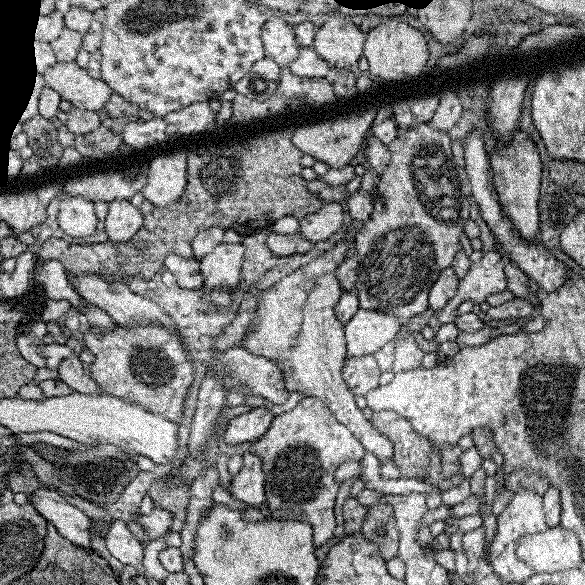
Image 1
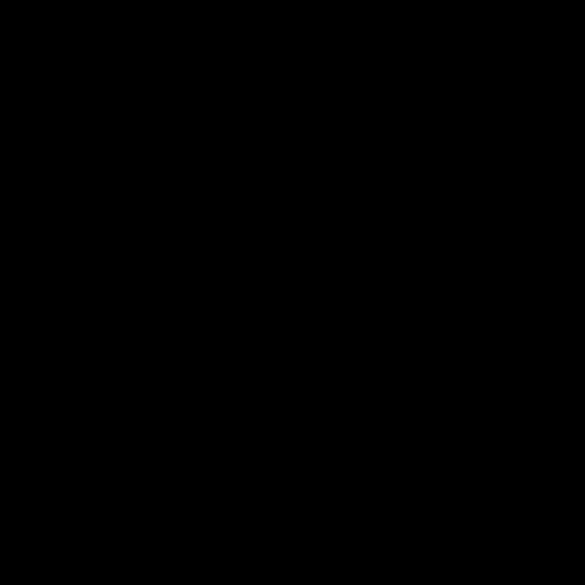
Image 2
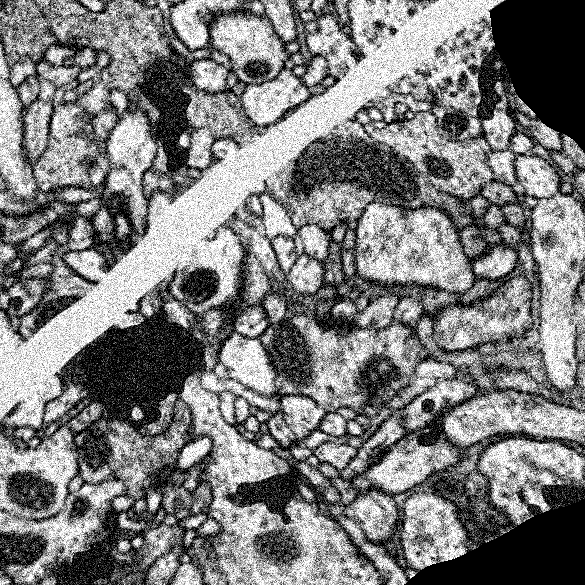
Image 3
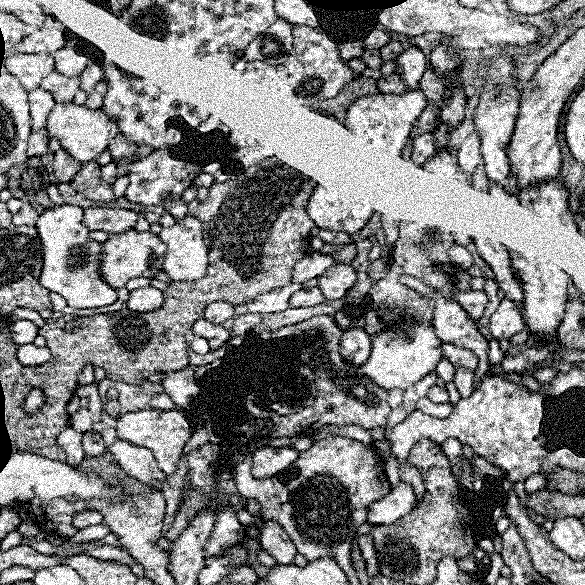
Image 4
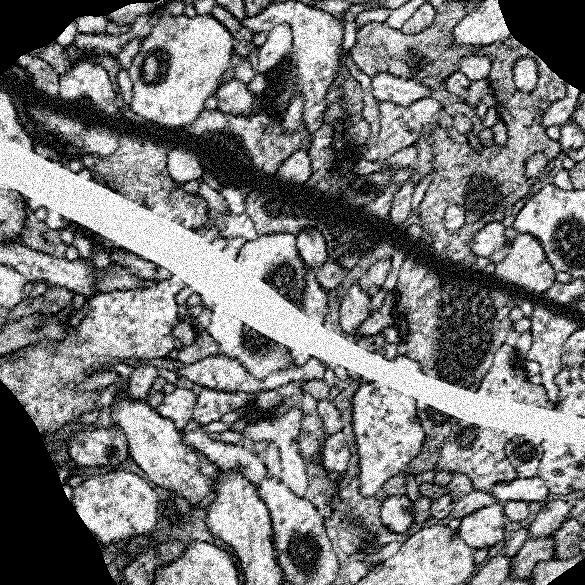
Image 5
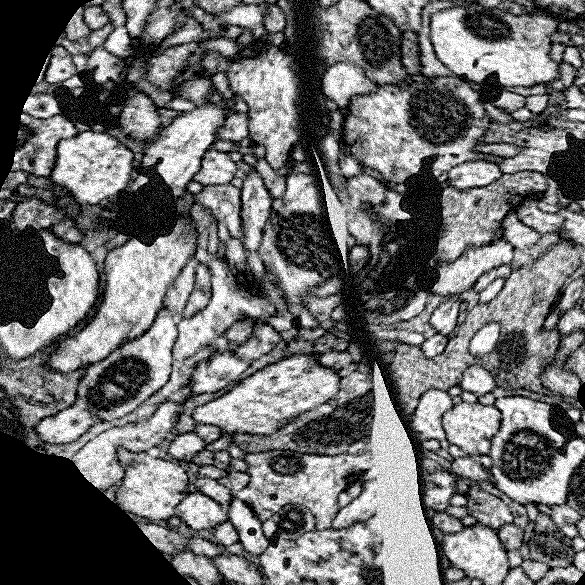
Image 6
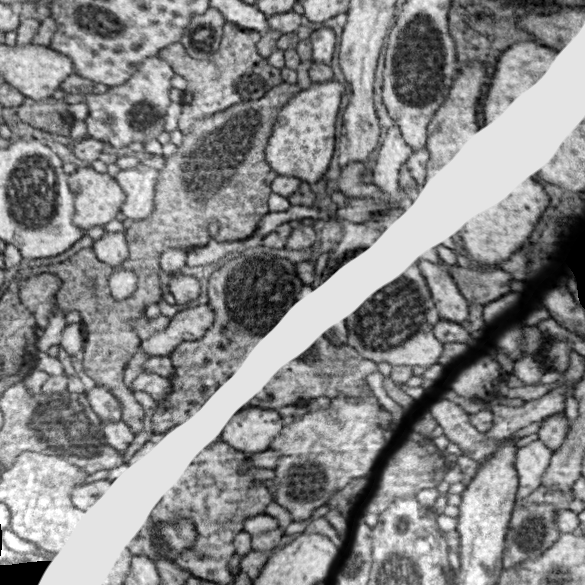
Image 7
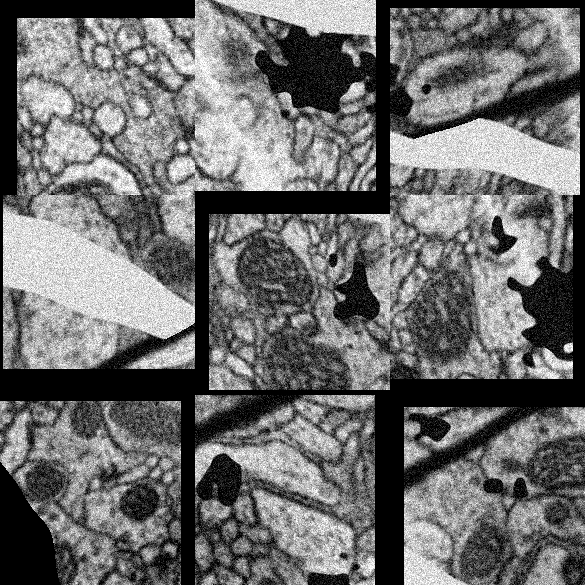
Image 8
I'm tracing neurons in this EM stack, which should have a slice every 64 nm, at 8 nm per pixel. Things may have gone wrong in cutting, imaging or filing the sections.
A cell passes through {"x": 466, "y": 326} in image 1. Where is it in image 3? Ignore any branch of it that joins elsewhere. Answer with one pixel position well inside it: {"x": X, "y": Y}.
{"x": 279, "y": 430}

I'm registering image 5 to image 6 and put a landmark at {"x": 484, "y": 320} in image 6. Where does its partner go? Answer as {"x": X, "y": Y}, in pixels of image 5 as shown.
{"x": 439, "y": 215}

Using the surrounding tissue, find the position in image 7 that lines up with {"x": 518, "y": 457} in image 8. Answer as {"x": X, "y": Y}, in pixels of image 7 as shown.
{"x": 408, "y": 537}

